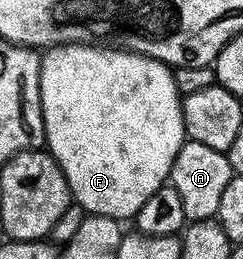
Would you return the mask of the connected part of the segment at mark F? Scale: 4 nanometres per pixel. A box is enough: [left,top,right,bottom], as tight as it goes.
[39,45,185,223]

